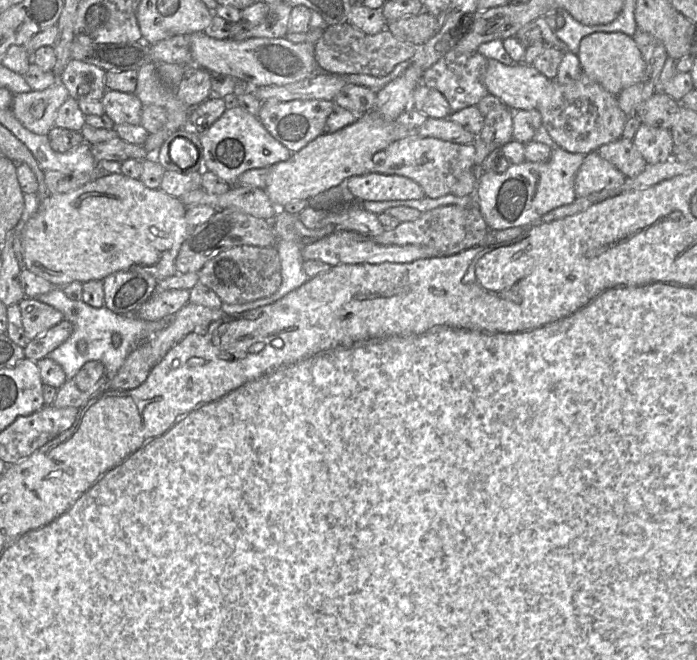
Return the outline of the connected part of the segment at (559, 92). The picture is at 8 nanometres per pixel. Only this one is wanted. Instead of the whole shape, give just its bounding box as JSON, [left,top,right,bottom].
[538,72,628,155]

